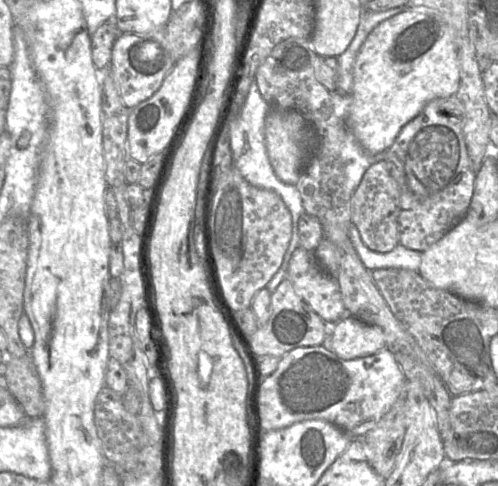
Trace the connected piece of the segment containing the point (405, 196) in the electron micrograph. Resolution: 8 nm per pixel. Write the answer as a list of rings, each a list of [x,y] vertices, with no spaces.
[[[455,95],[434,99],[401,129],[394,143],[387,149],[387,158],[384,161],[389,166],[400,194],[399,245],[424,252],[466,216],[473,195],[476,173],[473,171],[463,136],[463,118],[464,107]]]

